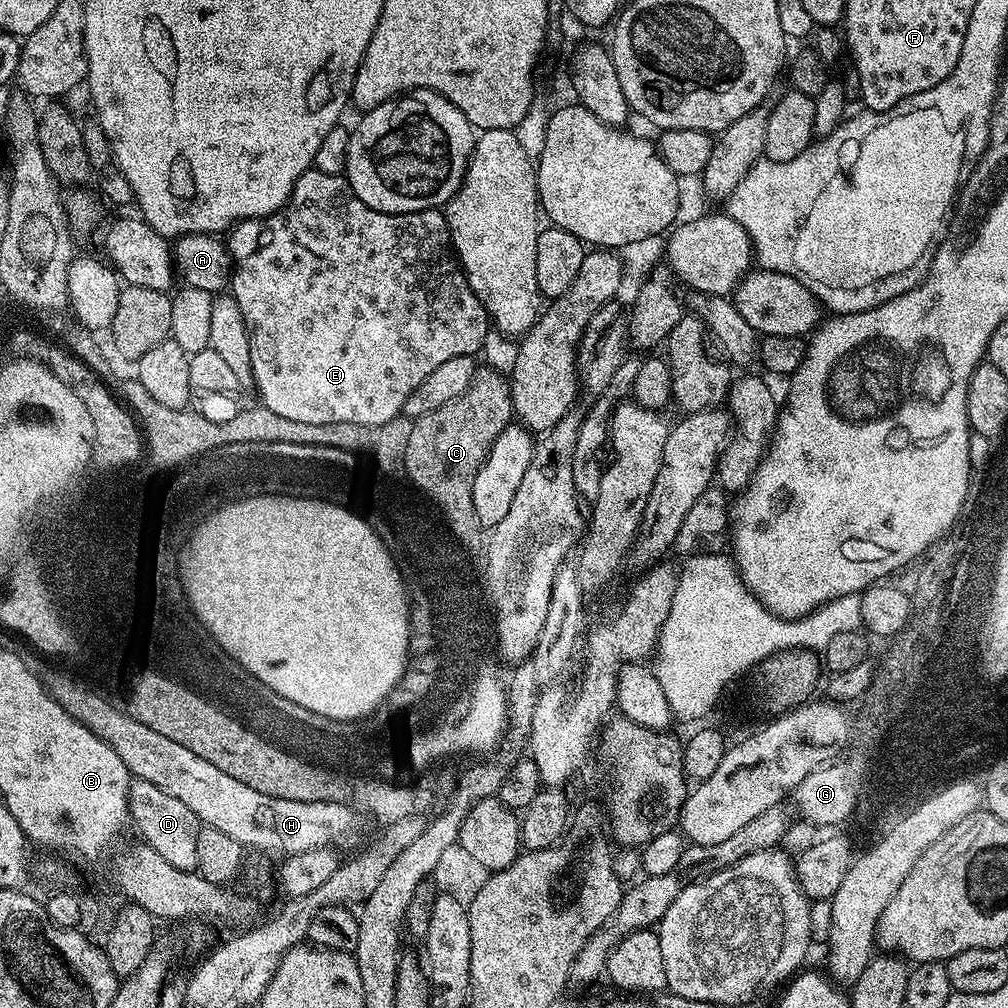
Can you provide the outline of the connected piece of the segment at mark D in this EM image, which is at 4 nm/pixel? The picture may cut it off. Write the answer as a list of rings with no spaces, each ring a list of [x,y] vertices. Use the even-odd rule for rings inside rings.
[[[133,779],[128,786],[128,814],[134,828],[136,824],[140,831],[139,839],[158,850],[158,854],[162,854],[162,858],[166,858],[170,866],[178,866],[178,870],[187,872],[196,871],[198,834],[202,825],[190,806],[178,802],[178,798],[166,794],[166,790],[158,790],[154,782]]]

